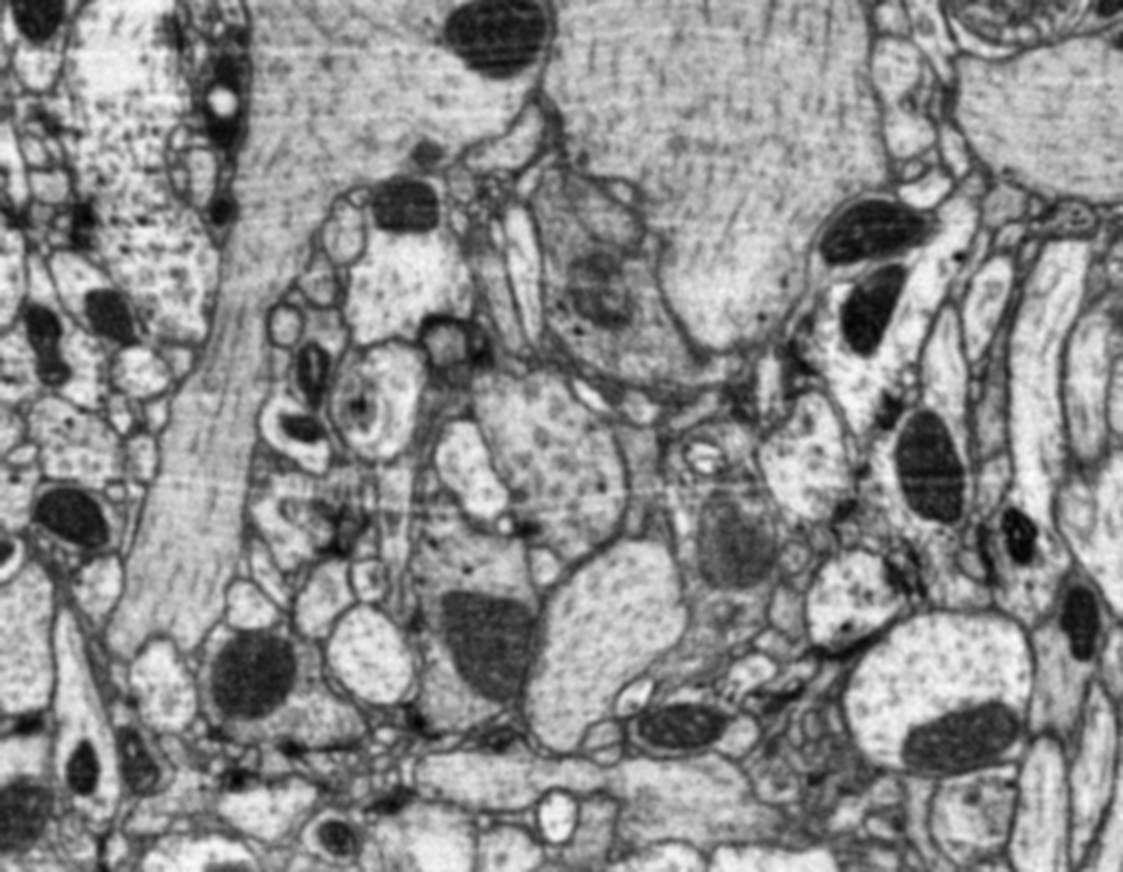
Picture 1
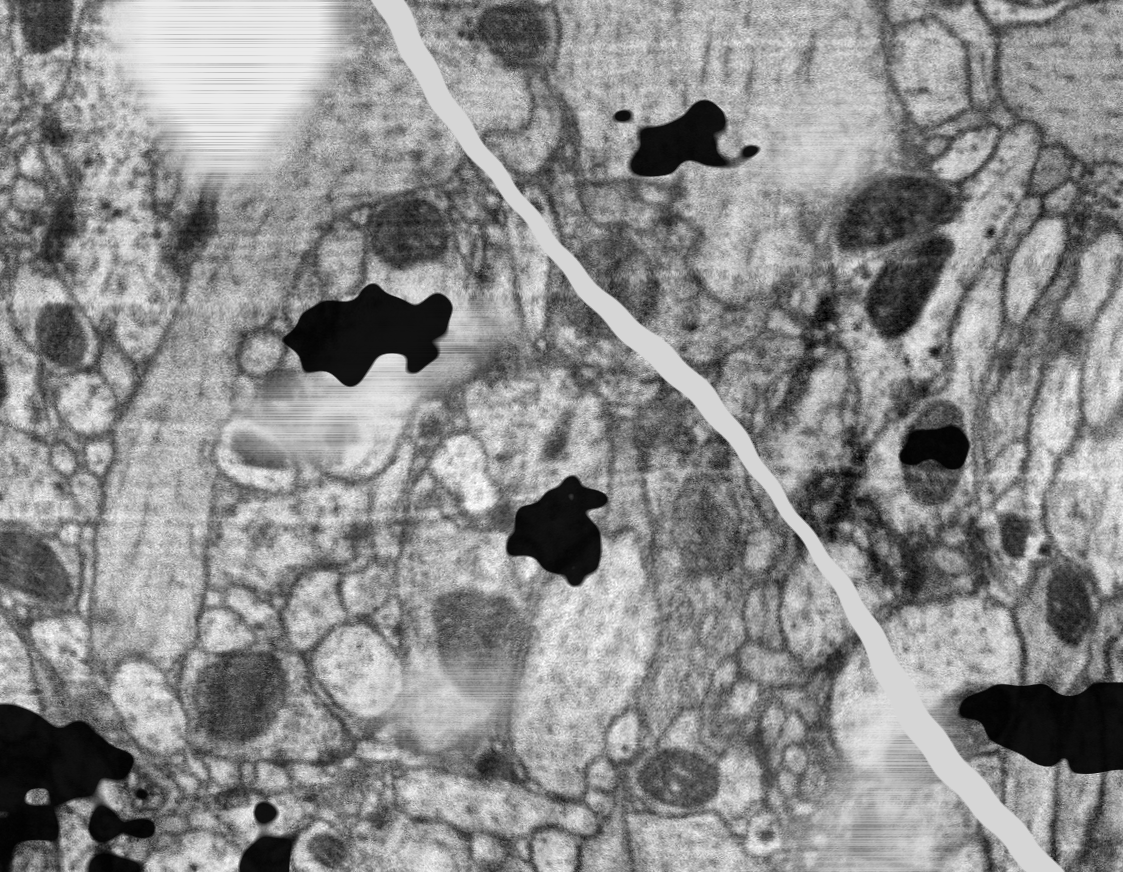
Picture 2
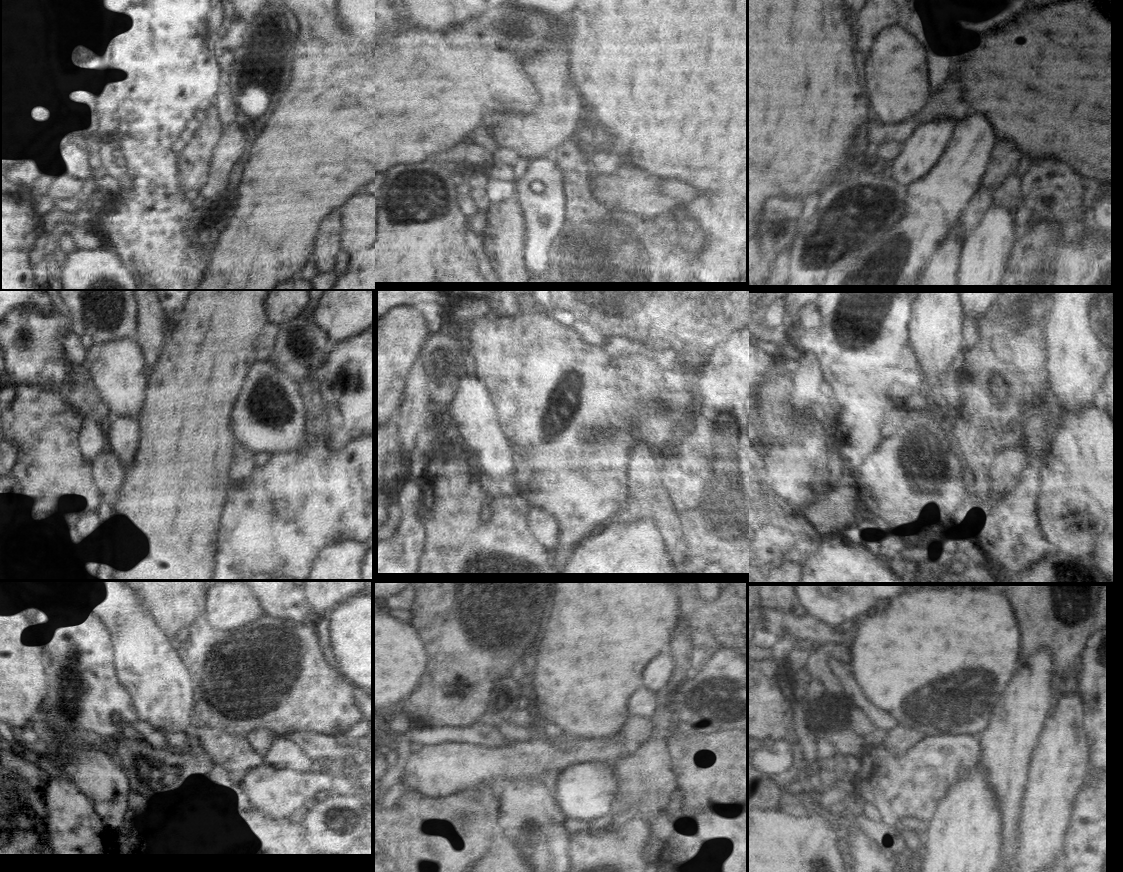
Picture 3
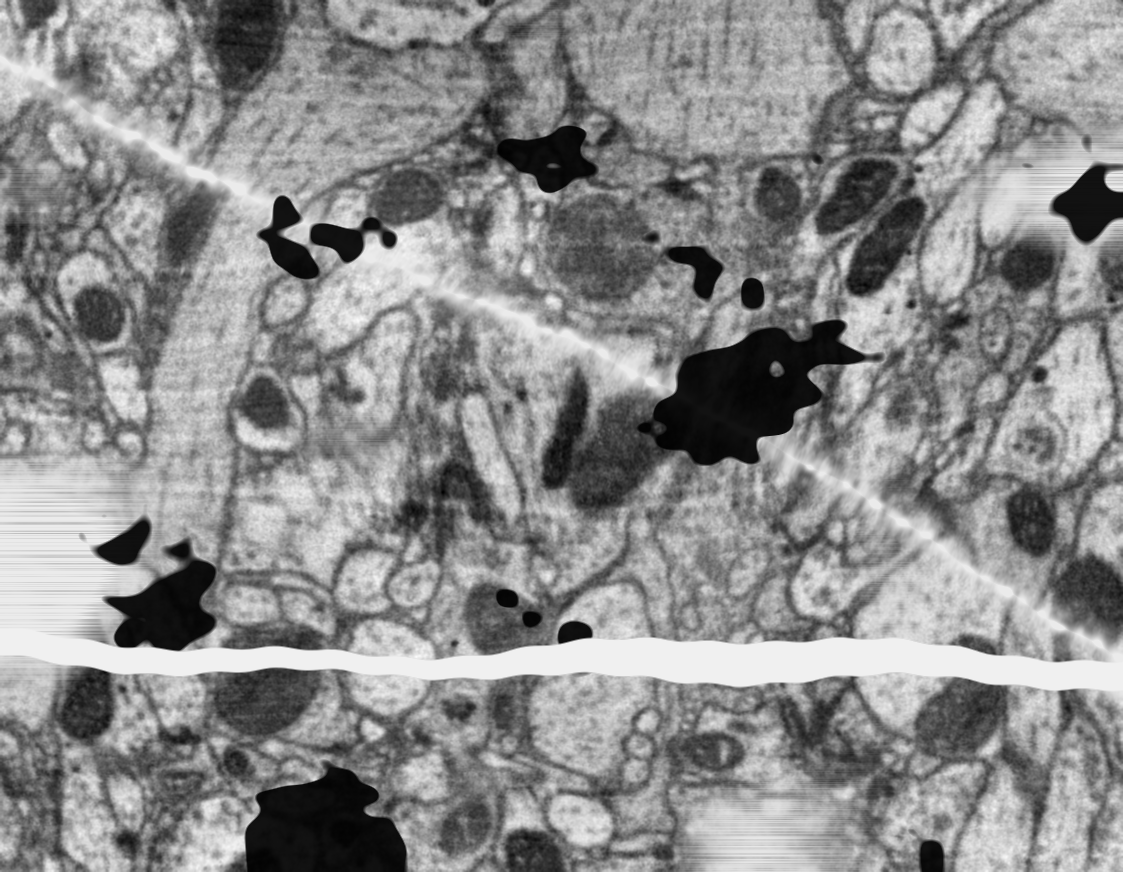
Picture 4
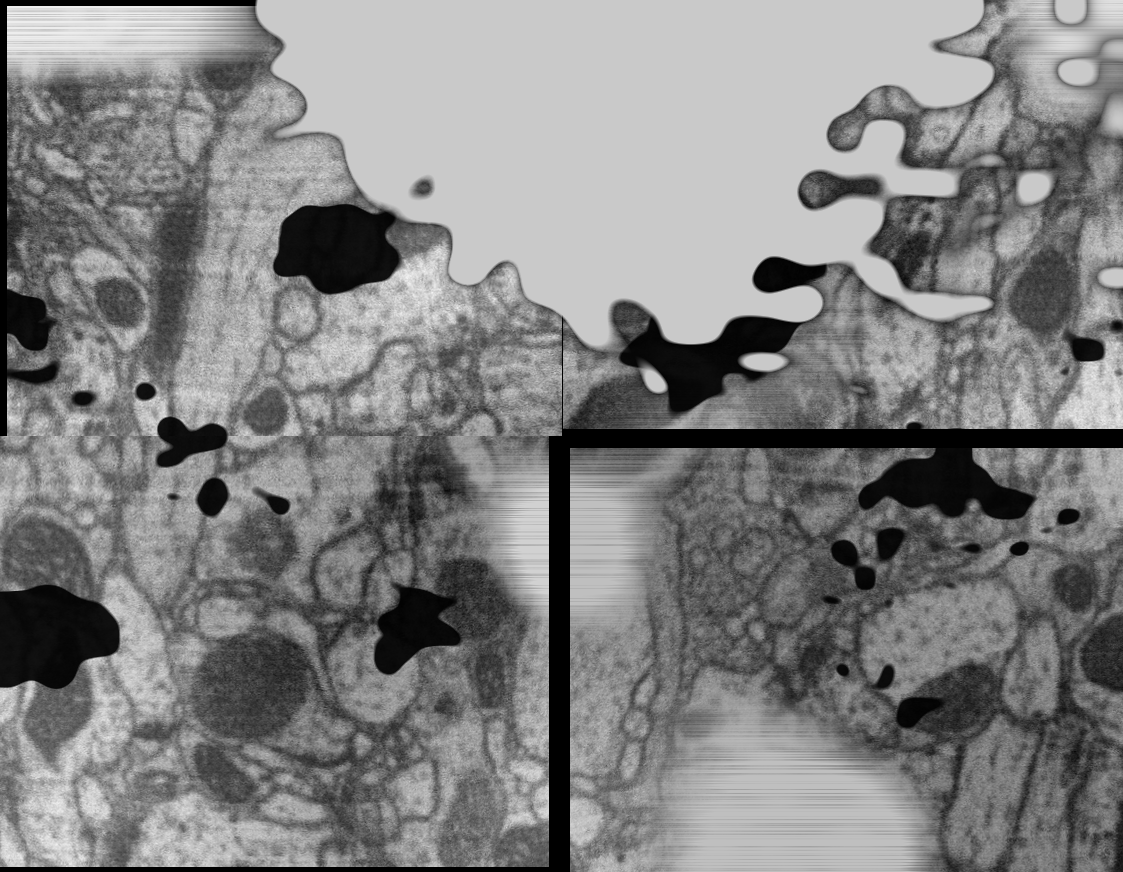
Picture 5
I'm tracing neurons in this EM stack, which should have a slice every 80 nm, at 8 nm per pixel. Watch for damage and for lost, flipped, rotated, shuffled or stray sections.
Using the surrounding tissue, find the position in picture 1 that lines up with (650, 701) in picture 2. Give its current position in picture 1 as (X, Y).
(669, 666)

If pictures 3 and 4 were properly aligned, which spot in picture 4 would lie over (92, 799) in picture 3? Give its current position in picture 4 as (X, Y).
(109, 806)

